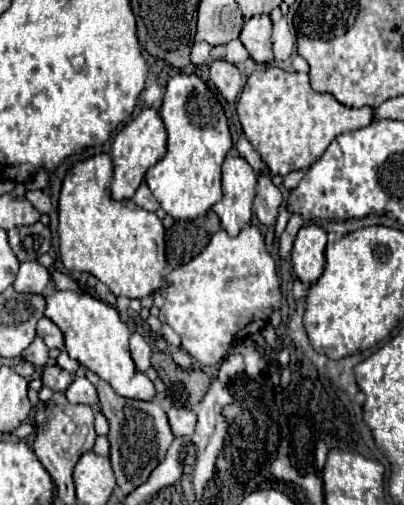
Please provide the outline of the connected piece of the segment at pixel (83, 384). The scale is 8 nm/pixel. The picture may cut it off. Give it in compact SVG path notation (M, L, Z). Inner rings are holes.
M77 375L73 379L73 383L67 387L65 391L65 397L69 403L85 403L85 405L91 405L95 407L97 405L97 391L95 391L95 385L85 377L85 375Z

